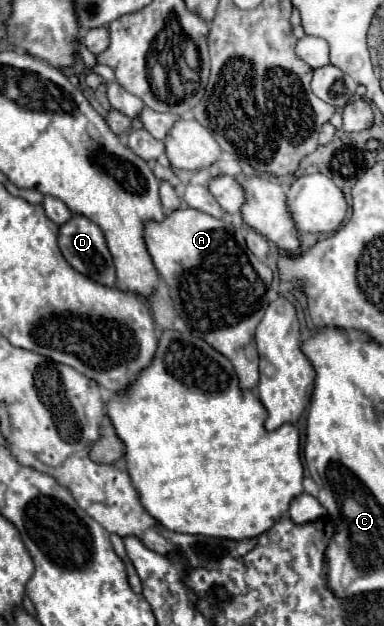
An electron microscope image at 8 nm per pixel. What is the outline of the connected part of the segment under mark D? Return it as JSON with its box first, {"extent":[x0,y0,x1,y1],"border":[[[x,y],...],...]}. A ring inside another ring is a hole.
{"extent":[59,215,115,287],"border":[[[75,215],[71,221],[67,221],[65,225],[59,227],[59,249],[63,253],[63,257],[67,259],[67,263],[79,271],[81,275],[105,285],[105,287],[113,287],[115,285],[115,267],[113,267],[113,259],[111,253],[107,249],[103,231],[89,221],[83,215]]]}

